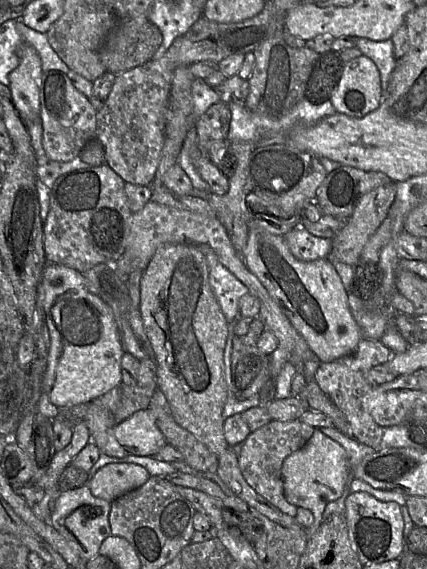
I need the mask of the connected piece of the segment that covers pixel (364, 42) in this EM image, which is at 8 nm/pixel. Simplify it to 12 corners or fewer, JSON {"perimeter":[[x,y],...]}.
{"perimeter":[[351,38],[376,64],[384,94],[397,63],[392,39]]}

